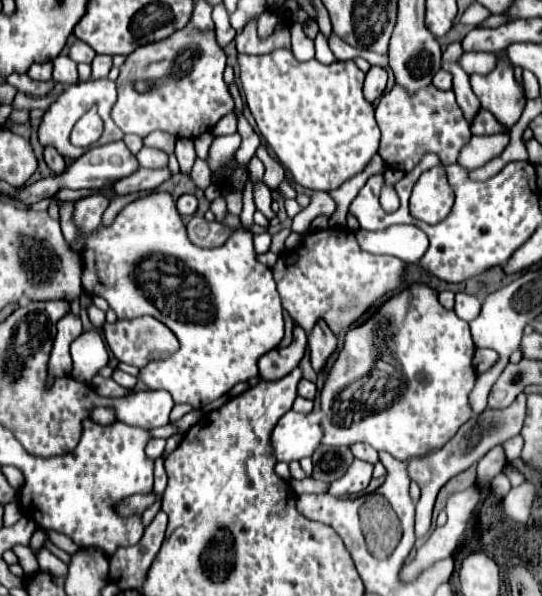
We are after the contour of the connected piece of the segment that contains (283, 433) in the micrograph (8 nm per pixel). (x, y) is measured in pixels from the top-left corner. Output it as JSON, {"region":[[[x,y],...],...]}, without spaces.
{"region":[[[289,410],[277,422],[273,430],[273,448],[277,460],[293,462],[305,456],[313,456],[323,438],[323,428],[319,422],[311,422],[307,414]]]}

